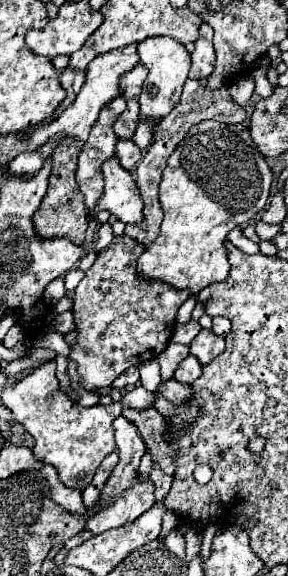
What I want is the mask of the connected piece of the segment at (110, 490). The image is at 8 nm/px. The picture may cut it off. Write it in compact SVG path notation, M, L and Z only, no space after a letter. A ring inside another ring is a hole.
M119 416L113 424L119 462L105 482L105 488L101 492L103 498L99 500L101 506L111 504L119 494L129 490L137 482L135 478L139 478L139 464L145 454L145 442L133 422L129 422L125 416Z

